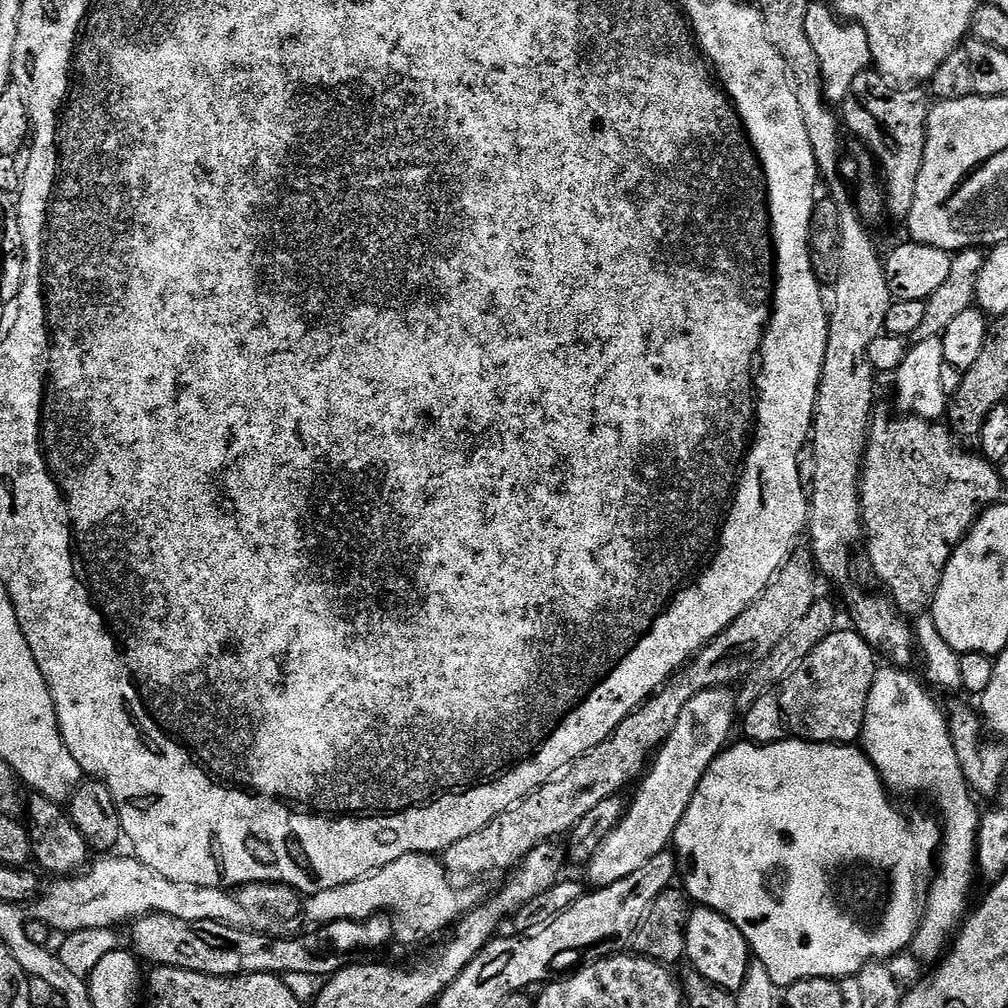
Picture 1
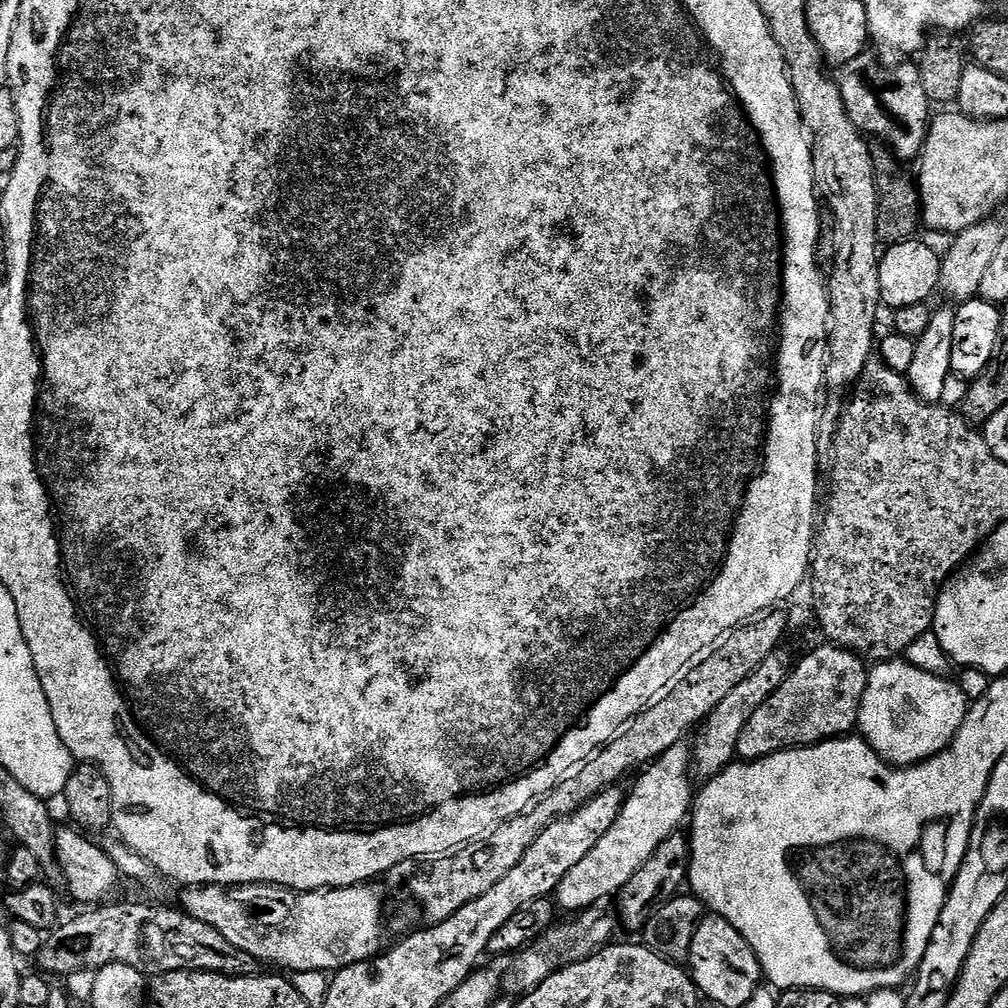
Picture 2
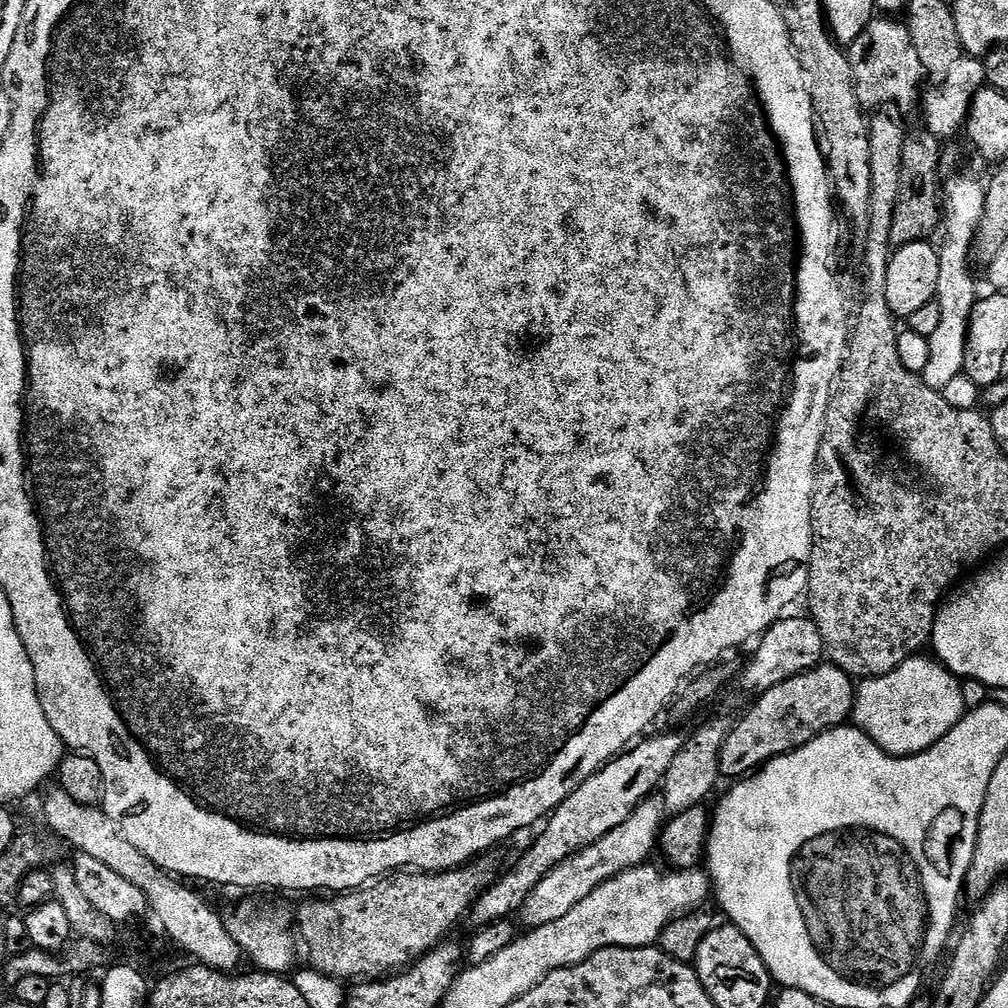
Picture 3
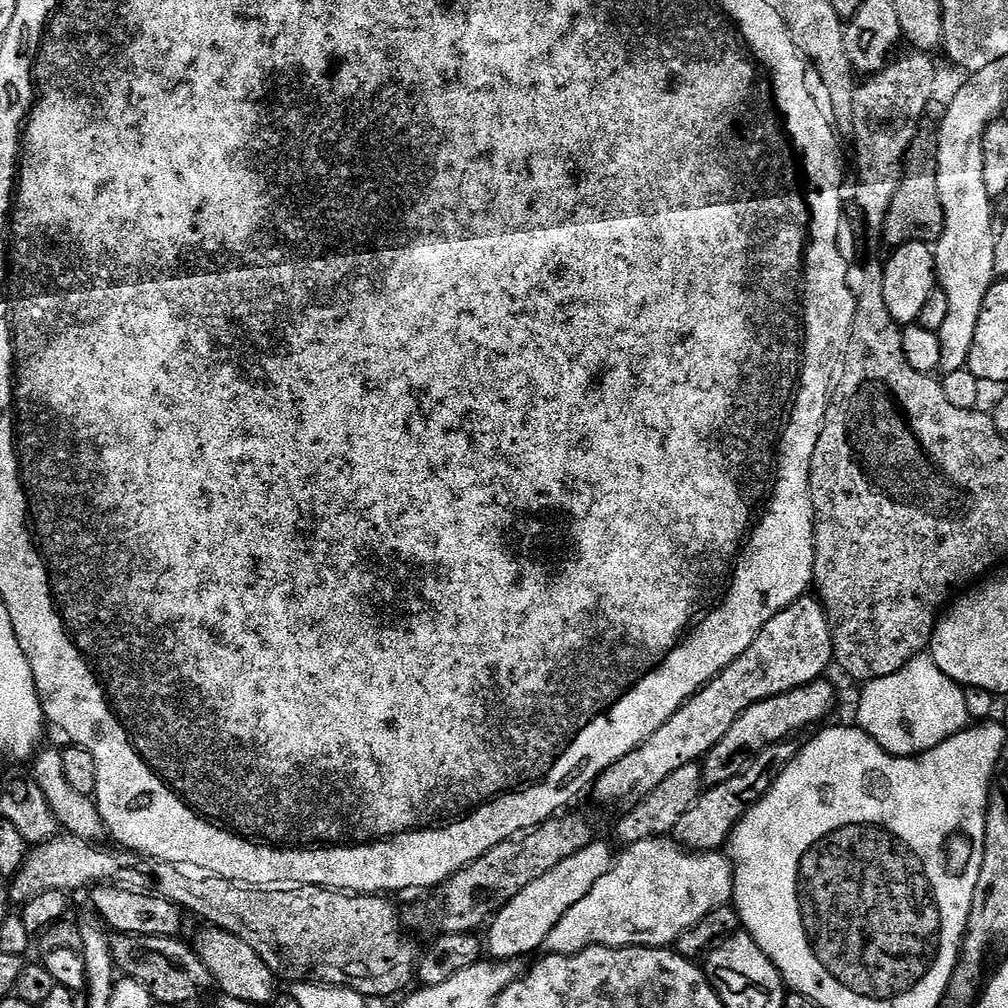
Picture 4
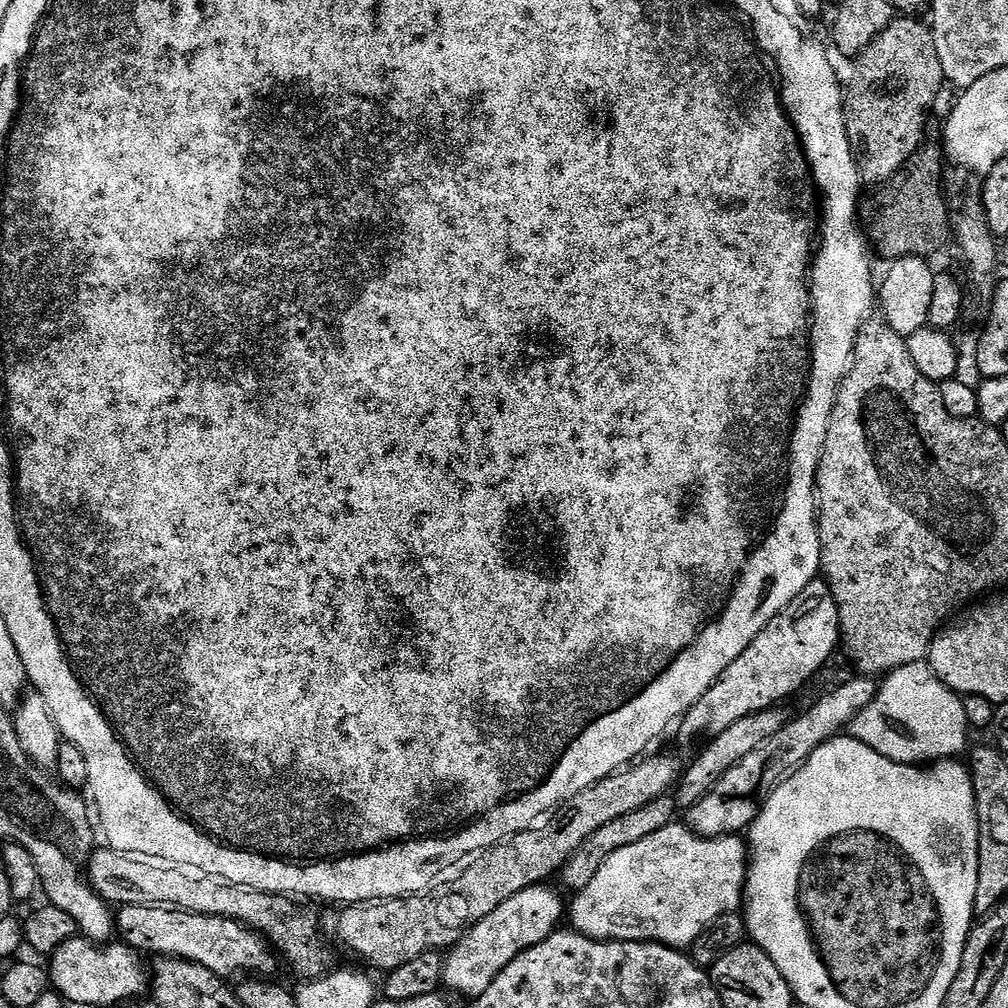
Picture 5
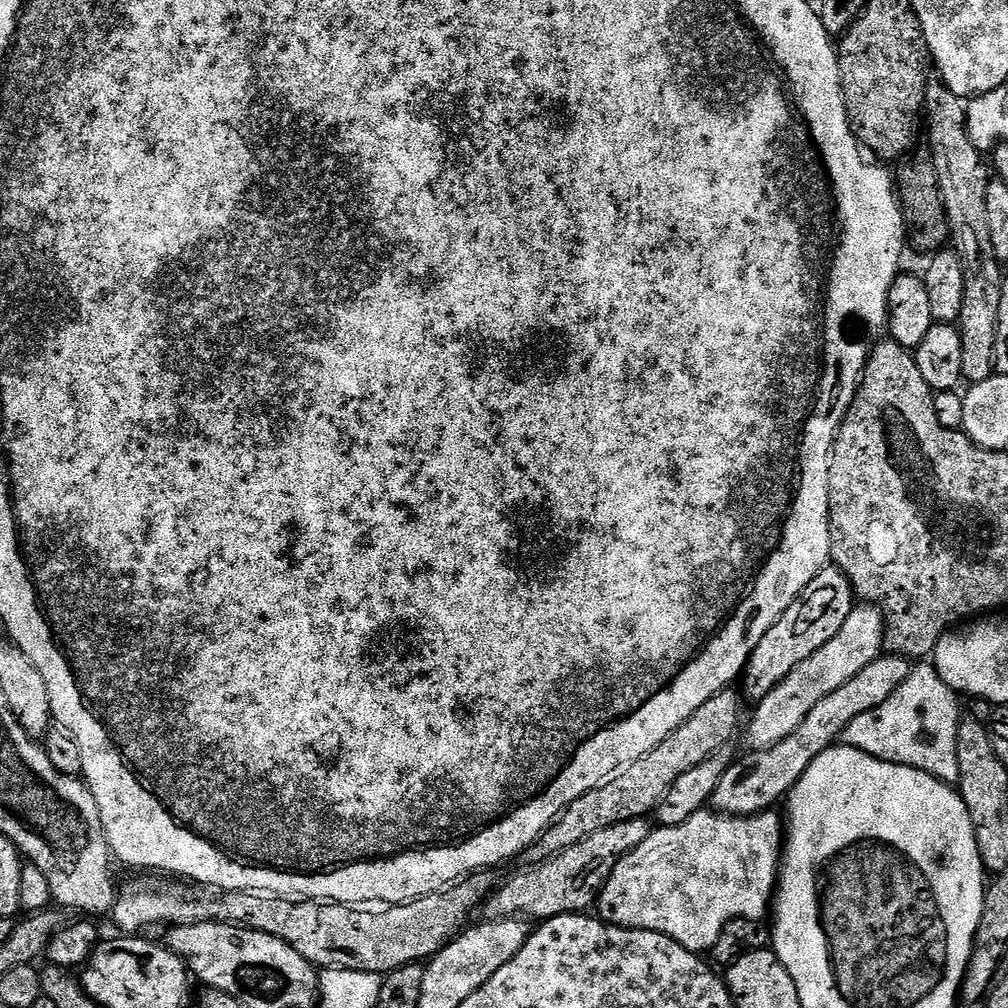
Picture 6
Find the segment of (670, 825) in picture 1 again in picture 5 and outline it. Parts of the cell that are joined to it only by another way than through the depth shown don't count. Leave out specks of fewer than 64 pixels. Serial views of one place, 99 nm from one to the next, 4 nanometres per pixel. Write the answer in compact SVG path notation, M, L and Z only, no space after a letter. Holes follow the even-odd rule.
M552 886L527 888L514 894L514 898L502 902L494 914L486 914L482 922L473 926L447 953L443 987L453 988L467 998L481 996L490 982L494 982L494 978L498 978L498 974L518 958L518 954L538 946L538 942L557 931L561 927L560 919L566 916L566 900L564 904L563 898L548 887Z

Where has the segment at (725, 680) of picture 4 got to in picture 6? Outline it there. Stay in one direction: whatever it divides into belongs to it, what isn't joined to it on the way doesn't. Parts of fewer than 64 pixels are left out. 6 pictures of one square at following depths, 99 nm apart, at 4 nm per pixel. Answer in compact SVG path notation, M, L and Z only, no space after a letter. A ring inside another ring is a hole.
M835 566L821 567L819 574L804 585L803 592L797 595L796 601L786 609L782 618L766 630L762 642L758 642L742 673L743 699L751 702L765 700L770 690L778 687L799 664L814 654L814 650L822 650L822 646L826 646L826 642L842 630L842 622L850 618L853 607L854 593L846 574Z

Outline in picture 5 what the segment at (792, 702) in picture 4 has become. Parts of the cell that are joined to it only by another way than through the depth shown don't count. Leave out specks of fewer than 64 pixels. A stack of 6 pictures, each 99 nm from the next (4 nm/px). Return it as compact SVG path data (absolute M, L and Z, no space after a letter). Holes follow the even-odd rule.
M777 706L762 710L758 714L750 714L738 722L734 722L734 726L722 730L722 734L711 737L703 745L703 747L705 746L704 752L698 753L696 761L693 764L689 763L681 775L679 785L674 792L679 807L687 810L694 806L694 802L706 798L706 794L710 794L710 790L714 790L716 783L727 772L734 770L734 766L738 766L738 762L742 762L742 758L754 754L754 750L758 750L758 746L770 742L774 738L774 734L782 731L786 723L784 710L783 707Z

